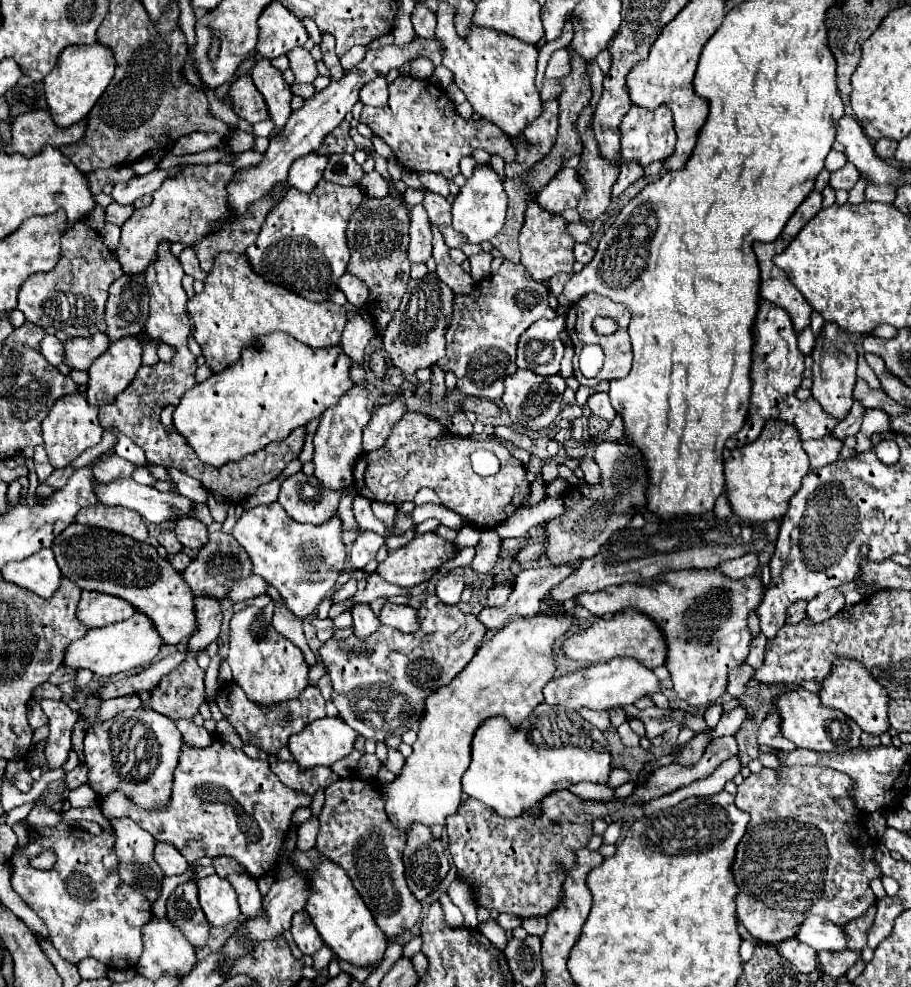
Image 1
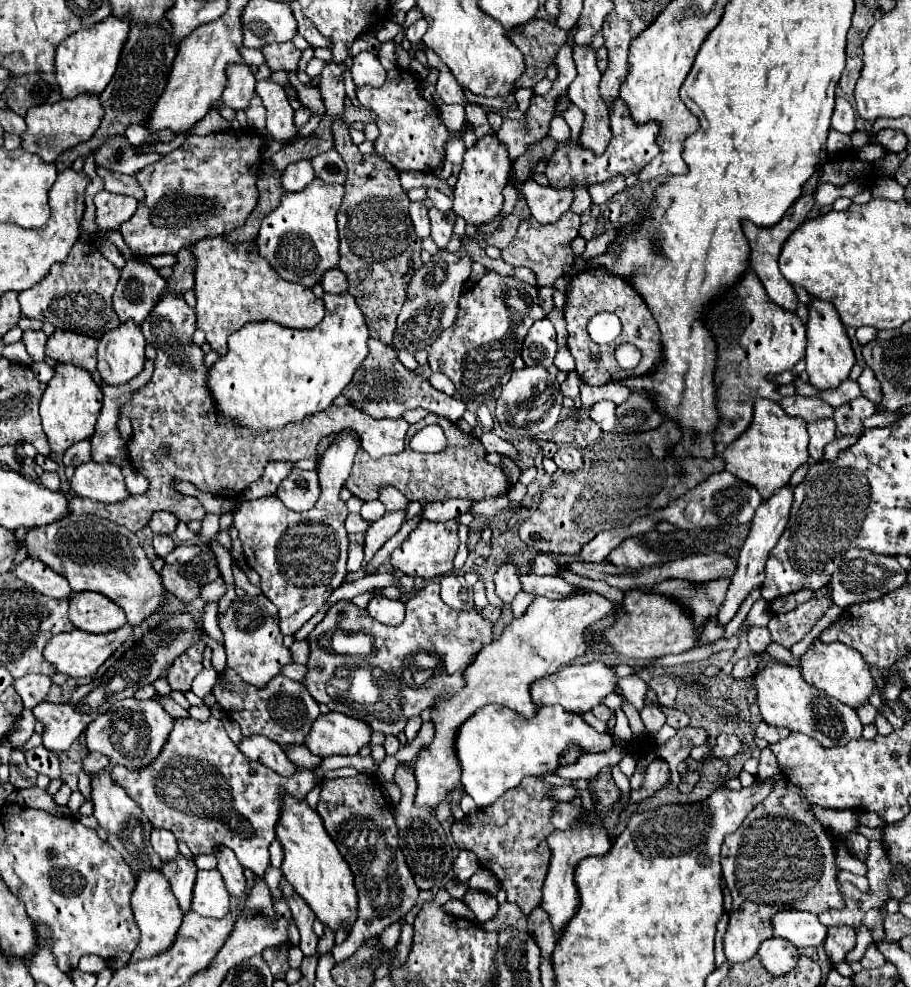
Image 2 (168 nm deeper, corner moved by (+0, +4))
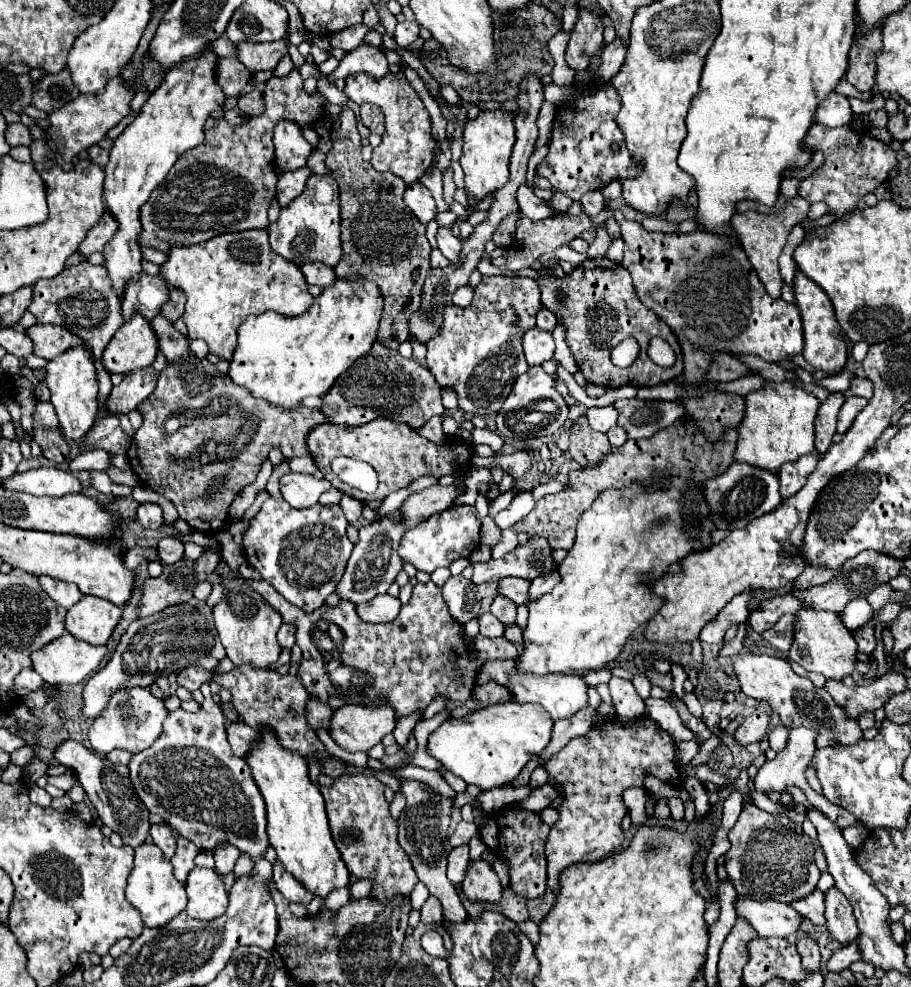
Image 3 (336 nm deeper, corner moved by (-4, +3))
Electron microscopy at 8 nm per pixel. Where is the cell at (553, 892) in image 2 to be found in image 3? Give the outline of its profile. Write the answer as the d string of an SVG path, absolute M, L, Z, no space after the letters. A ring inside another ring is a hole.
M640 716L636 724L612 718L604 724L594 724L586 736L572 738L544 764L548 774L560 782L564 794L564 802L558 806L560 818L550 828L546 842L548 886L554 892L558 892L560 870L568 868L568 864L594 862L620 848L624 840L620 824L626 816L622 792L626 788L644 788L646 774L656 776L664 784L682 782L674 750L676 742L672 736L650 716Z

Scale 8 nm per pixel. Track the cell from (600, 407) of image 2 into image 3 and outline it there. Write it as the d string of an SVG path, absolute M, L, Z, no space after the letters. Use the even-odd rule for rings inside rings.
M604 406L604 408L588 408L586 412L588 424L598 430L598 432L608 432L616 420L618 420L618 412L614 406Z

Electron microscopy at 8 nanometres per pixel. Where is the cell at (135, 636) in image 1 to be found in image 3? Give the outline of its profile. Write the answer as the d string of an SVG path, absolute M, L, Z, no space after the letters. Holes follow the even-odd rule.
M64 634L52 642L48 642L44 648L38 648L36 652L32 652L32 668L42 676L42 680L46 684L52 686L60 686L60 684L80 684L84 682L100 664L100 660L106 654L106 646L92 646L86 644L78 638L74 638L72 634Z

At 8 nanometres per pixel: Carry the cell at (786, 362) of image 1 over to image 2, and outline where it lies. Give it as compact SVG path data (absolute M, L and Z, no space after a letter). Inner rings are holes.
M748 271L740 283L710 307L706 325L718 343L718 367L714 379L718 385L718 411L722 413L722 421L714 433L716 441L728 445L750 427L756 397L768 397L780 403L788 415L806 421L834 417L834 407L828 407L822 399L804 399L802 395L782 397L778 383L768 379L770 373L778 375L790 371L800 359L804 359L806 329L796 313L776 307L776 303L768 299L760 279L752 271Z

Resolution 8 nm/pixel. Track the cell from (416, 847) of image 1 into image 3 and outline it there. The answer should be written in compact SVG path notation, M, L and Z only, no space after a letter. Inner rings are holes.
M402 780L400 790L406 796L406 808L402 810L398 820L398 844L410 856L418 878L428 886L430 894L442 902L444 918L452 922L462 922L468 914L456 894L456 888L446 878L446 856L452 850L448 842L448 824L450 824L450 812L452 812L454 800L432 792L426 784L416 780Z

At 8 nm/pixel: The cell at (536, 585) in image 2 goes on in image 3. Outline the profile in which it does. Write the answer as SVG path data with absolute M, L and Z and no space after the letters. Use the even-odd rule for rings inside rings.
M504 578L504 580L498 580L498 594L512 600L516 606L520 606L526 602L528 586L530 582L524 578Z

